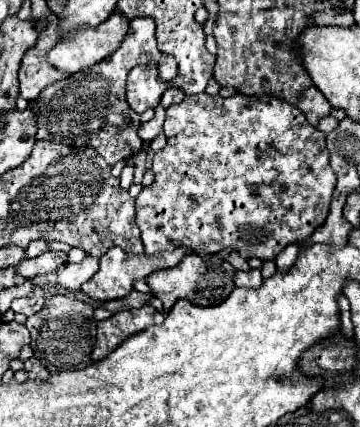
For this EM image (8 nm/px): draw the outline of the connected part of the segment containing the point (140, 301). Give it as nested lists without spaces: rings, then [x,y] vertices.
[[[131,291],[127,297],[123,297],[123,299],[119,299],[119,301],[113,301],[113,303],[107,303],[107,305],[103,305],[103,307],[107,307],[107,309],[111,309],[113,313],[117,311],[117,307],[121,309],[121,307],[143,307],[145,303],[149,303],[151,299],[153,299],[155,295],[153,293],[139,293],[139,291]]]

